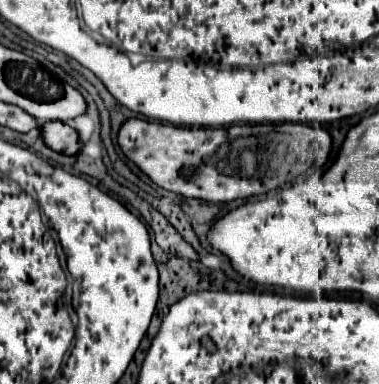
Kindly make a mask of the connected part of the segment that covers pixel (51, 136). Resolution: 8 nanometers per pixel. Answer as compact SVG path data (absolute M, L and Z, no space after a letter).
M49 121L41 125L41 139L49 149L63 155L75 155L79 151L77 131L63 121Z

